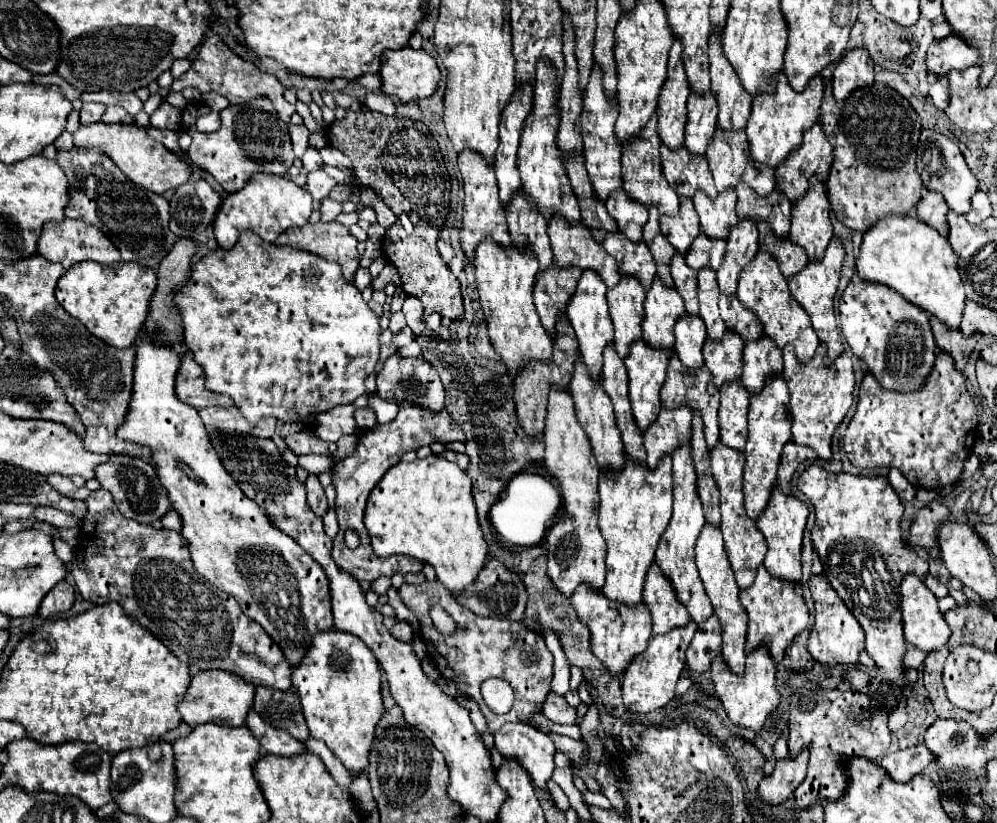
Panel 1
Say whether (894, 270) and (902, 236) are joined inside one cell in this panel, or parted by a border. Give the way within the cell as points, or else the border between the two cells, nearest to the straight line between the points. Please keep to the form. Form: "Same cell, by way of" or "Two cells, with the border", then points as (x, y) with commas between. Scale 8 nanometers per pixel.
Same cell, by way of (904, 256)

